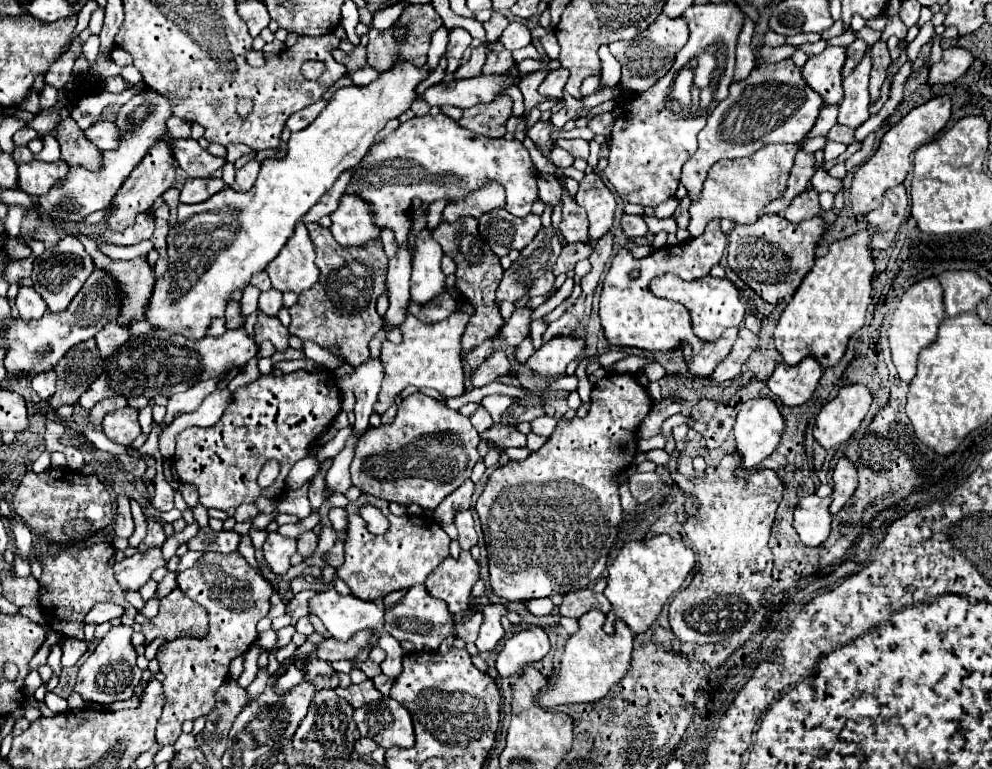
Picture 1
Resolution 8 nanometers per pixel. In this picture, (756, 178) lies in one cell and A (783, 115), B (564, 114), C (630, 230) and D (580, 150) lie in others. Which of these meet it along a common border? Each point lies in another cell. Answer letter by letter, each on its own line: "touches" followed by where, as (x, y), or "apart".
A: touches (738, 158)
B: apart
C: apart
D: apart

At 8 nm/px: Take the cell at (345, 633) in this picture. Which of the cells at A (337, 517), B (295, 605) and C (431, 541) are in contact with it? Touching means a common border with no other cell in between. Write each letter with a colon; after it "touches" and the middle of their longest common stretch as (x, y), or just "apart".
A: apart
B: touches (308, 603)
C: touches (364, 599)

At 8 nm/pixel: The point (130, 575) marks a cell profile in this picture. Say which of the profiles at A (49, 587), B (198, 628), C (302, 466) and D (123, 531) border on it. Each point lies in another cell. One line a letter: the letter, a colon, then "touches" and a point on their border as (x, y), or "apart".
A: touches (116, 580)
B: apart
C: apart
D: apart

